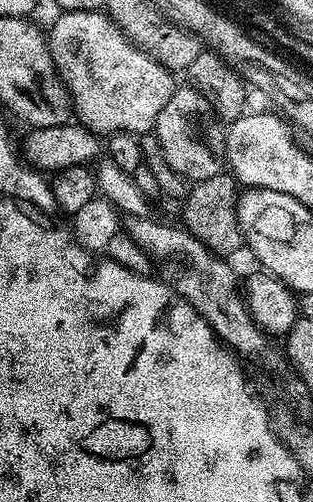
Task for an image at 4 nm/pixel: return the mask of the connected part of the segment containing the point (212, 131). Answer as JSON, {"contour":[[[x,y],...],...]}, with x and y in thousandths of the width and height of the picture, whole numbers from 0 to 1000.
{"contour":[[[613,167],[569,169],[553,181],[546,199],[521,207],[508,239],[495,253],[495,273],[518,291],[534,327],[572,351],[626,367],[722,337],[719,265],[681,209],[652,187],[639,187]]]}

